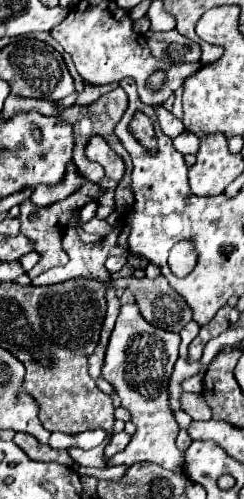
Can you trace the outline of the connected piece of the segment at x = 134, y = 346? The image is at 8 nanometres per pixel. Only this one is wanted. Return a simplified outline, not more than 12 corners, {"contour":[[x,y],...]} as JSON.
{"contour":[[120,307],[102,377],[138,431],[108,467],[184,453],[168,407],[180,335]]}

